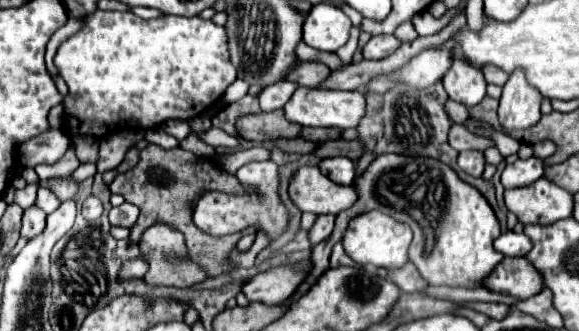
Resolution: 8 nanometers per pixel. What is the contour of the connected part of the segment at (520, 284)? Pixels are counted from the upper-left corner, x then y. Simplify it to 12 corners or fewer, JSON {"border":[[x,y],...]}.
{"border":[[503,258],[483,288],[517,300],[543,290],[525,258]]}

